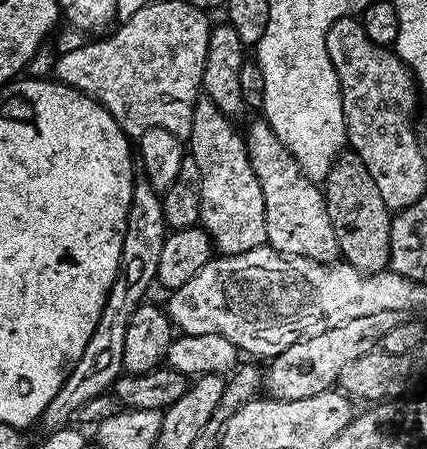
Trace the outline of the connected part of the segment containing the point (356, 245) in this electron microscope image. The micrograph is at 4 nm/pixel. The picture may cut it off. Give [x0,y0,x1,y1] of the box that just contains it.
[323,152,393,274]

